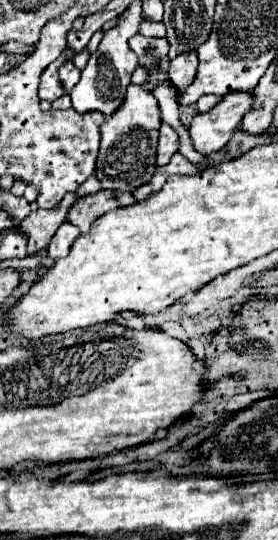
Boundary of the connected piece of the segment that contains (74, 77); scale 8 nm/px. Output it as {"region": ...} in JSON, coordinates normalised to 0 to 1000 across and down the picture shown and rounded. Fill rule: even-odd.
{"region":[[[237,113],[223,124],[216,124],[216,146],[223,146],[223,157],[230,157],[230,169],[252,172],[259,161],[288,150],[288,131],[273,128],[273,120],[252,113]]]}

